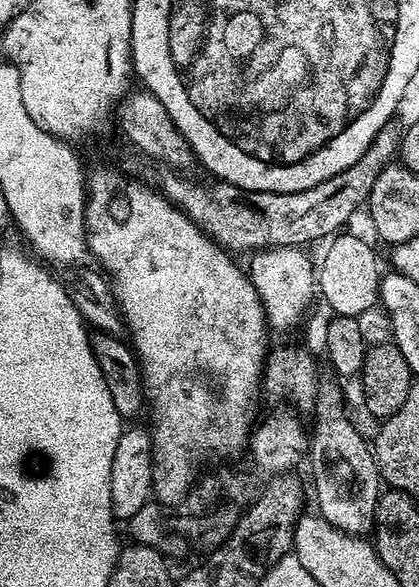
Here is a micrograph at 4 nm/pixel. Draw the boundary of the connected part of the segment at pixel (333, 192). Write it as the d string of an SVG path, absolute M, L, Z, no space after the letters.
M397 121L384 124L384 128L375 130L372 144L368 144L368 152L358 157L352 168L344 168L344 172L312 188L304 188L304 192L277 194L240 190L232 184L217 180L197 182L194 178L185 178L188 177L185 173L167 168L162 170L163 174L156 181L156 186L173 206L183 210L204 234L227 252L259 252L279 246L306 248L309 242L337 235L345 227L342 225L361 206L363 209L367 205L372 184L376 184L376 176L380 176L380 172L384 172L384 168L395 161L403 133L403 127L398 127Z

